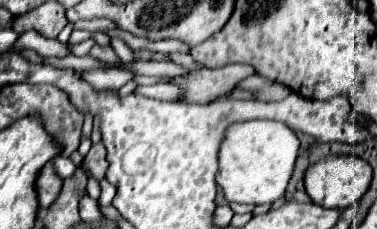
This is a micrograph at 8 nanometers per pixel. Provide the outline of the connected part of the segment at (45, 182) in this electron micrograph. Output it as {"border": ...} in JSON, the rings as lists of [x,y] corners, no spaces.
{"border":[[[46,164],[46,168],[38,176],[38,200],[40,200],[42,210],[50,208],[50,204],[58,198],[62,190],[62,182],[64,180],[54,172],[54,166]]]}

